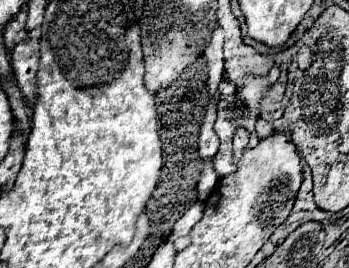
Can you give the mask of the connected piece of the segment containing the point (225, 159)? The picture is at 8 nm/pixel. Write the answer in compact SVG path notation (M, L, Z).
M272 68L268 76L262 76L262 78L254 78L254 76L246 76L246 84L242 90L236 92L236 96L232 98L222 98L220 104L218 104L218 118L216 118L216 124L214 124L214 132L218 134L220 138L220 150L216 154L216 174L218 178L222 176L228 176L228 174L234 174L236 170L236 164L230 164L230 158L232 158L232 136L236 132L238 126L246 126L250 130L250 142L252 144L258 144L258 136L256 136L256 120L258 120L258 108L260 108L260 100L264 96L264 92L278 80L280 76L280 70L278 68Z

